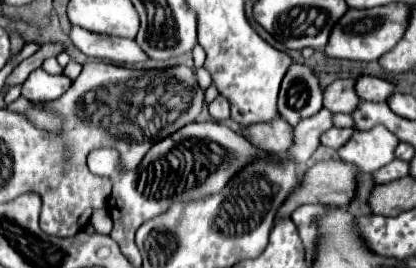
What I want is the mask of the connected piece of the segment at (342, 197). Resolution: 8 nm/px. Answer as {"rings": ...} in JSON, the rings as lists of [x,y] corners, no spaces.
{"rings":[[[327,161],[309,167],[301,177],[301,185],[293,189],[279,207],[275,219],[289,217],[305,203],[325,203],[347,209],[355,193],[355,173],[357,169],[343,161]]]}

